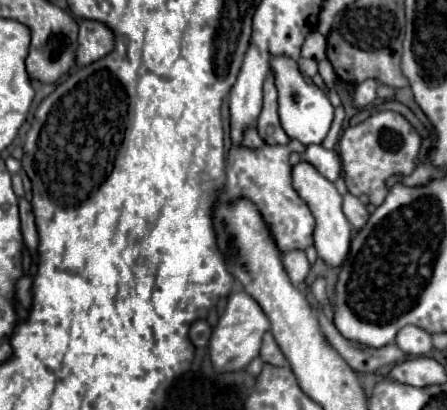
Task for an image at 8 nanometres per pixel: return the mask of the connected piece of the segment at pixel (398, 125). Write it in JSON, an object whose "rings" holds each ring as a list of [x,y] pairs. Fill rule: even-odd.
{"rings":[[[380,111],[372,115],[366,123],[348,127],[338,141],[338,149],[346,173],[344,181],[348,185],[348,191],[352,195],[368,195],[370,203],[378,207],[388,193],[384,181],[396,173],[410,175],[414,171],[414,159],[420,149],[420,135],[402,115]]]}

